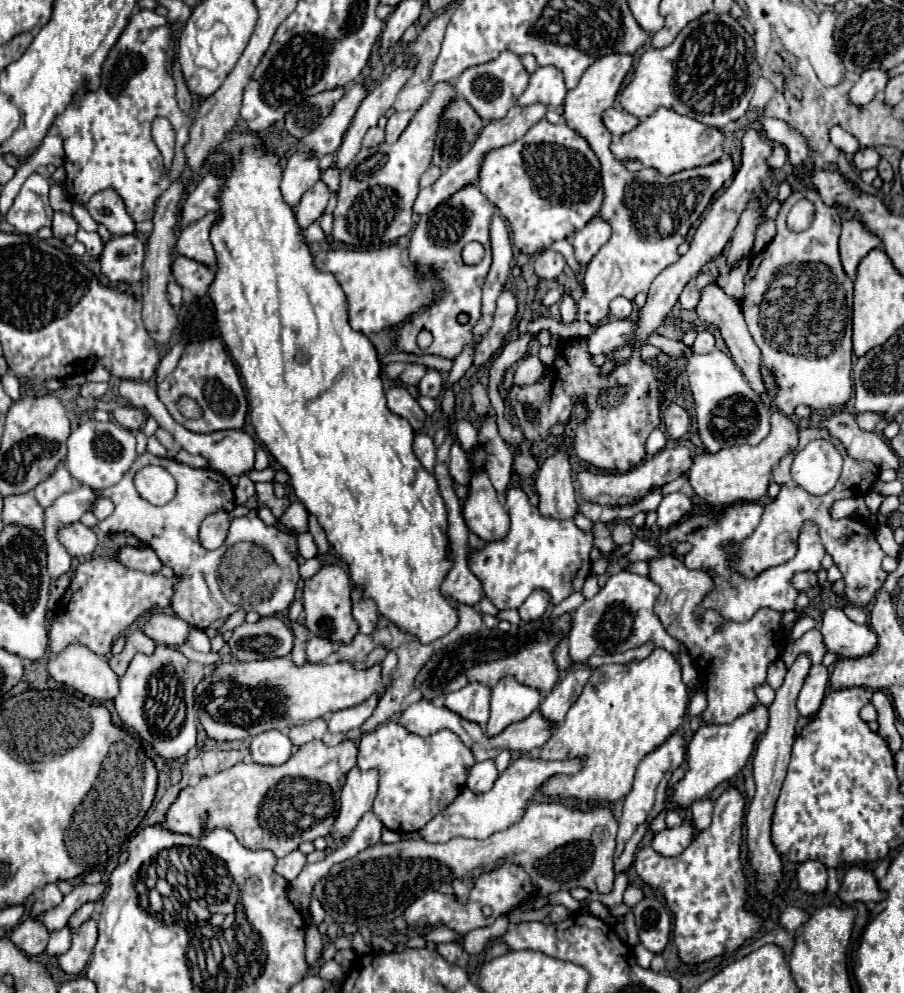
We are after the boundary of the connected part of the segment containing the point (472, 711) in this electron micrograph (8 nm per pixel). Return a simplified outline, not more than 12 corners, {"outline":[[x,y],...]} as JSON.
{"outline":[[472,683],[446,695],[446,707],[488,723],[490,687]]}

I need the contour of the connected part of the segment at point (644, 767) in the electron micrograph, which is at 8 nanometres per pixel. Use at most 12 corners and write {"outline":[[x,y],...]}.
{"outline":[[676,731],[648,753],[624,797],[614,871],[634,853],[684,761]]}

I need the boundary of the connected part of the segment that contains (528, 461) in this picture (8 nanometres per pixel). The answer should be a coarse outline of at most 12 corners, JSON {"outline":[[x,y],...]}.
{"outline":[[516,455],[514,471],[532,475],[536,471],[534,455]]}

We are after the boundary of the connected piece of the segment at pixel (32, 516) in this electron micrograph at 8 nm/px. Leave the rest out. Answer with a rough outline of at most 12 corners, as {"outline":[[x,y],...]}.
{"outline":[[32,493],[4,497],[4,523],[44,535],[44,511]]}

